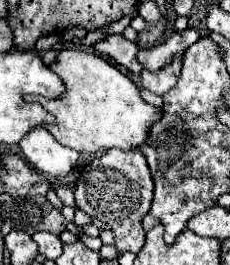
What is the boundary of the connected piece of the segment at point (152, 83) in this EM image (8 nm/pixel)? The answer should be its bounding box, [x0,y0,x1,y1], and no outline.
[141,55,181,95]

